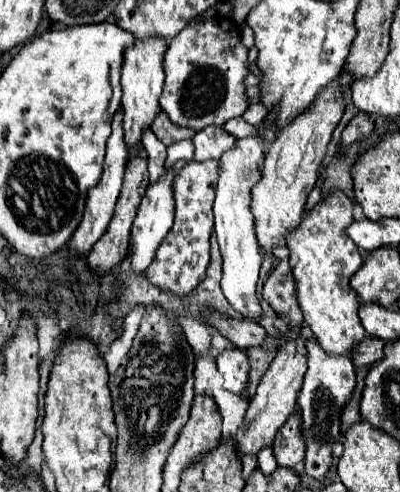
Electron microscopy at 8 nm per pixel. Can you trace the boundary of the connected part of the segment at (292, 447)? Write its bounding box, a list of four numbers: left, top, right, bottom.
[272,409,306,469]

